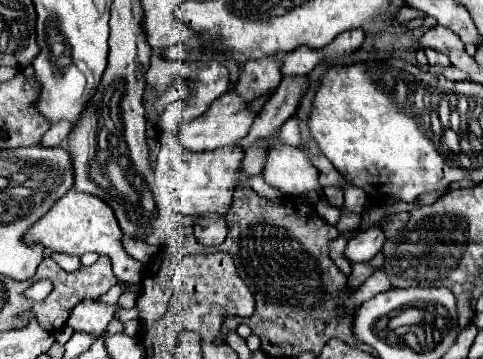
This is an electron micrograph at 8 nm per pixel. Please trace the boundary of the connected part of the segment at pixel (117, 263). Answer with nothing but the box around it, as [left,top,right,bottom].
[23,190,143,284]

